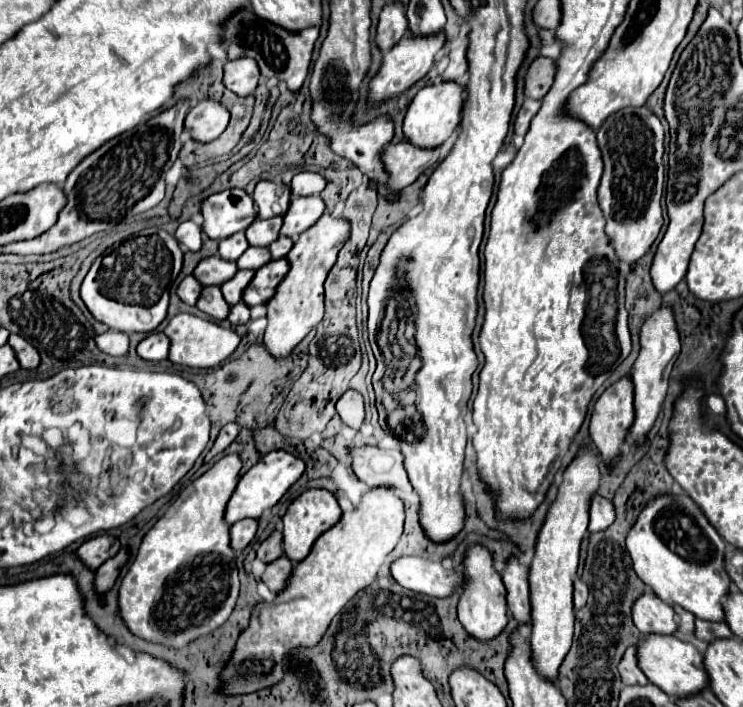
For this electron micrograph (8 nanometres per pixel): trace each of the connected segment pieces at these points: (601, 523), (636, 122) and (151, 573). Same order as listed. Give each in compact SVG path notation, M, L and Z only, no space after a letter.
M595 496L591 502L591 522L589 532L603 532L603 528L609 528L615 522L615 506L611 500L605 500L601 496Z
M645 106L623 108L603 122L597 130L597 142L605 162L605 172L599 184L599 208L607 220L605 234L609 236L619 260L633 266L647 254L663 224L663 126Z
M225 454L203 476L191 482L169 506L169 510L157 520L157 524L145 534L139 554L119 588L119 614L135 636L181 648L191 640L219 628L233 612L239 598L239 578L235 552L229 538L231 526L225 520L225 508L239 482L241 466L243 462L239 454Z

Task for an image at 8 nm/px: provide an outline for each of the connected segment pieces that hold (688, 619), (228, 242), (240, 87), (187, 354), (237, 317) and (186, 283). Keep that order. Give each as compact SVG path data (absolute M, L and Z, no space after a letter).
M675 608L675 612L679 616L679 628L677 628L677 632L683 634L683 636L693 634L693 630L695 630L695 624L693 624L695 622L695 616L691 616L691 612L687 612L683 608Z
M237 232L237 234L219 242L219 256L235 262L247 248L249 248L249 242L245 238L245 232Z
M239 58L225 64L223 84L237 96L249 96L255 92L259 80L259 66L251 58Z
M177 314L171 318L169 326L165 328L167 338L171 340L169 348L169 360L181 366L191 366L191 368L213 368L225 362L239 346L241 338L235 330L227 330L215 322L203 320L193 314Z
M239 302L239 304L231 306L231 314L229 314L227 320L229 320L231 324L239 326L239 324L247 324L249 318L251 318L251 310L249 310L249 306L247 306L245 302Z
M187 276L187 278L179 284L177 294L179 294L179 298L181 298L185 304L195 306L197 300L199 300L199 292L201 292L201 290L203 290L203 286L199 284L199 280L195 280L195 276Z

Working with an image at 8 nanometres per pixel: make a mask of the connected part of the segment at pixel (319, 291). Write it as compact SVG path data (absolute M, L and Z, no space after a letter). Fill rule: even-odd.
M321 216L315 226L311 226L307 232L299 236L291 252L287 254L287 260L291 264L291 270L283 278L283 282L277 286L275 296L265 304L267 306L267 330L265 330L265 346L275 356L287 356L323 318L323 282L333 268L339 250L343 248L345 240L351 234L351 222L343 216Z

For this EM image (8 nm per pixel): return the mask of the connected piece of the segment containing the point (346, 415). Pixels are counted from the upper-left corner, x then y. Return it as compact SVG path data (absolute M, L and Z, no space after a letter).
M347 390L337 404L337 412L341 420L351 426L353 430L359 430L363 420L365 420L365 410L363 410L363 396L355 390Z

